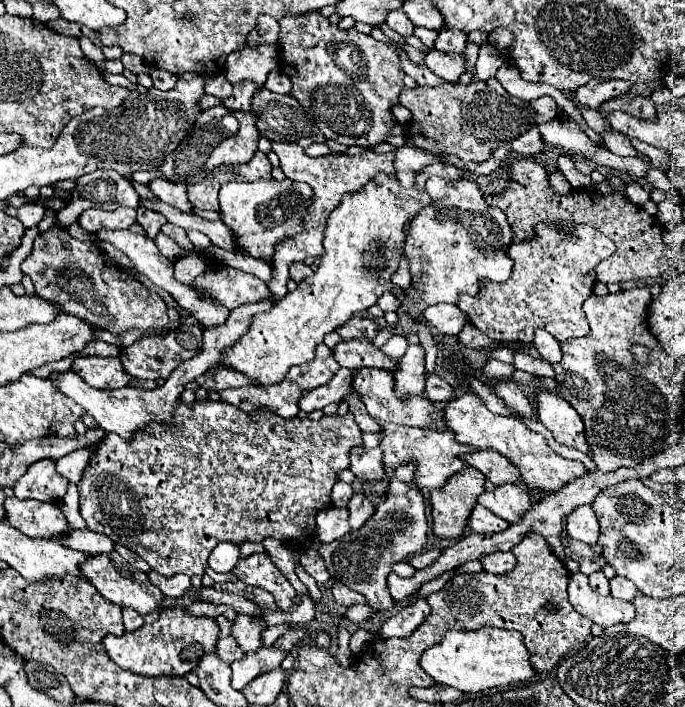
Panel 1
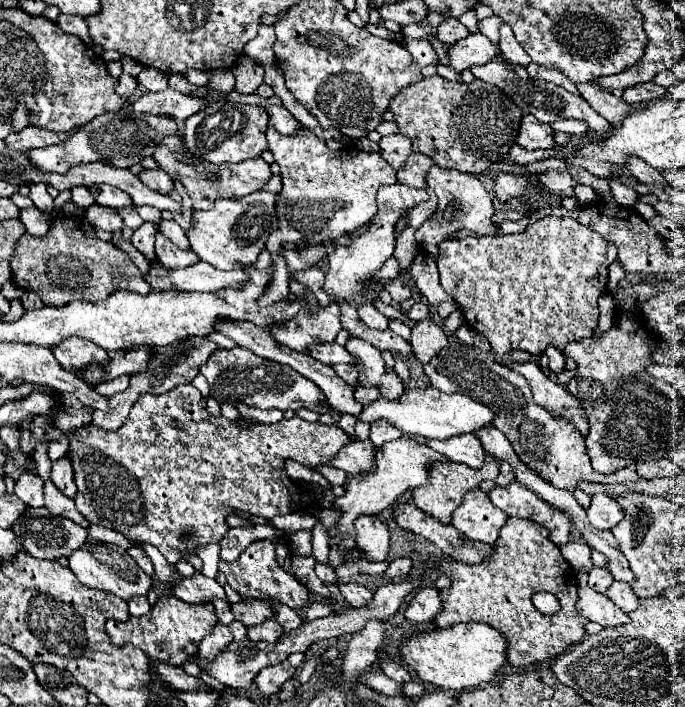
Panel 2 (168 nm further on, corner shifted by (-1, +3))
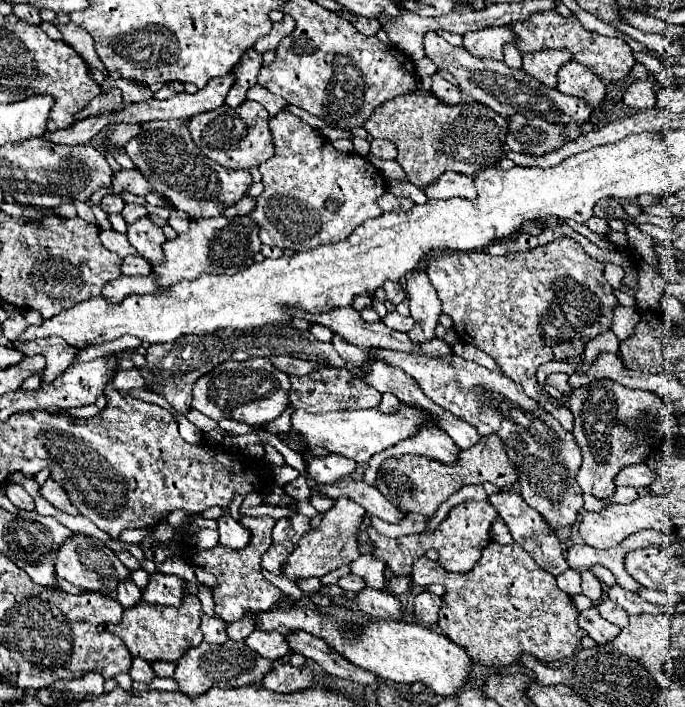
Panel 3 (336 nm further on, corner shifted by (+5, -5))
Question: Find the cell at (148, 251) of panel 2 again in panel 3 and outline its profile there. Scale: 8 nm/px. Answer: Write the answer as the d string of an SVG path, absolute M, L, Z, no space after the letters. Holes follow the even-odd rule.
M129 255L127 259L123 259L121 271L123 271L123 275L149 275L151 263L147 259L143 259L141 255Z

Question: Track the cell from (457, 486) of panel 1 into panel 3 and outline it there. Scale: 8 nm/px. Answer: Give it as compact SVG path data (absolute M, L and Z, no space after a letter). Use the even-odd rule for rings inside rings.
M497 435L481 437L481 441L477 445L461 451L459 463L455 463L455 465L443 465L443 463L437 463L433 459L425 459L419 455L389 457L379 465L375 485L401 511L419 513L423 517L433 517L435 511L439 509L439 505L443 501L447 501L453 493L457 493L463 485L485 483L485 481L501 487L501 489L509 487L517 481L515 469L509 463L505 449L501 447L501 441Z

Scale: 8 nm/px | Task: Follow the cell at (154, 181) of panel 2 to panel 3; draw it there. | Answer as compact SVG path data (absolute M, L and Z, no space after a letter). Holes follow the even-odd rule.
M121 169L121 171L115 173L115 179L113 179L109 189L103 189L103 191L99 189L95 195L91 195L89 205L99 205L103 195L107 195L107 193L121 193L121 191L131 191L133 195L147 197L153 191L153 187L151 187L151 183L147 183L147 179L137 169L133 169L133 171Z

